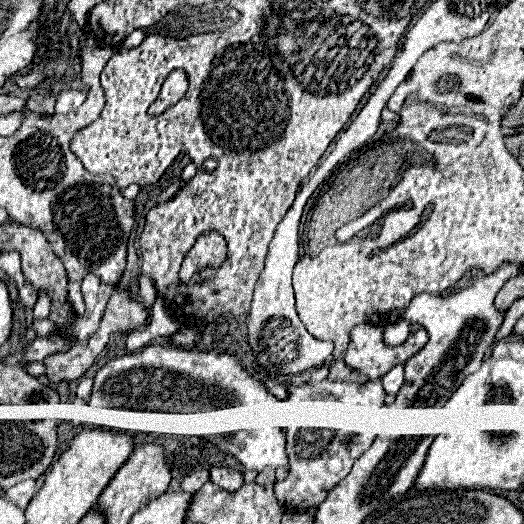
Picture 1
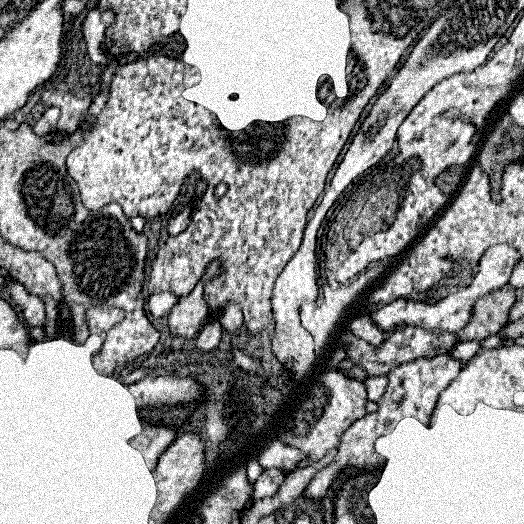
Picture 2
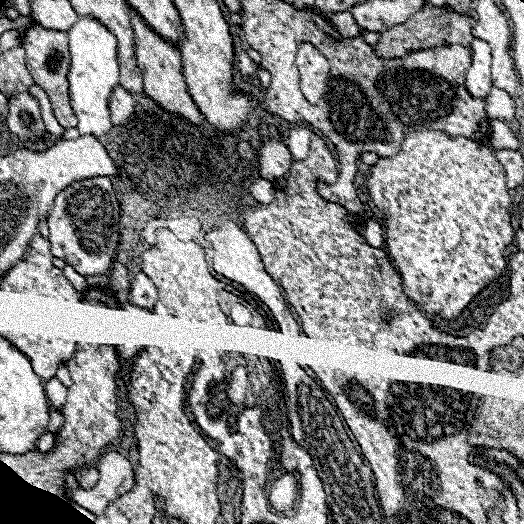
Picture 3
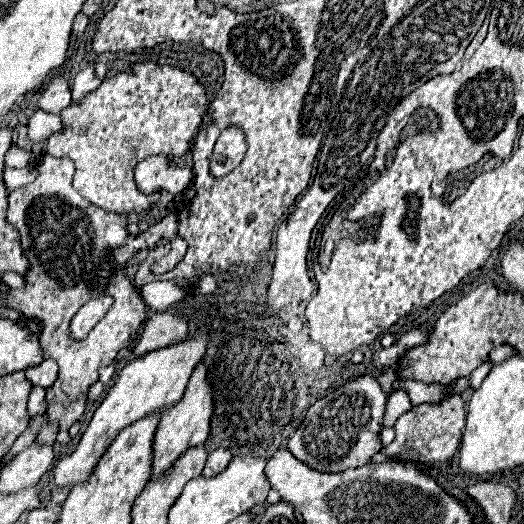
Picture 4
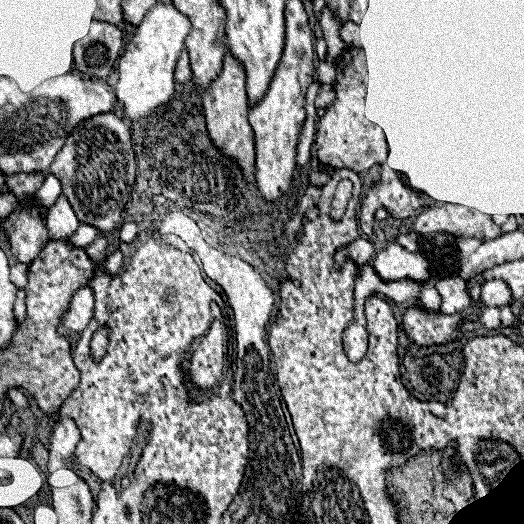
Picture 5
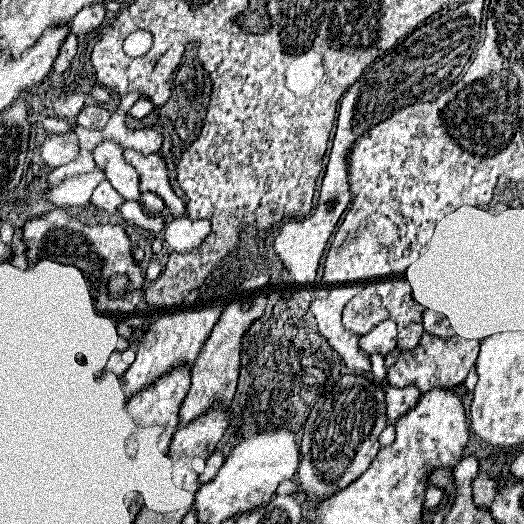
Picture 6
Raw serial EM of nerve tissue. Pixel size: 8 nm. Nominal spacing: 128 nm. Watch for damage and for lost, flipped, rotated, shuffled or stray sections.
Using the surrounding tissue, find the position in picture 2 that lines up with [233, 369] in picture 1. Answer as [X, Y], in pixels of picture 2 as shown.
[252, 393]

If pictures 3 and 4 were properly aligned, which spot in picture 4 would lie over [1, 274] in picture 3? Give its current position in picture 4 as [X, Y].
[429, 468]

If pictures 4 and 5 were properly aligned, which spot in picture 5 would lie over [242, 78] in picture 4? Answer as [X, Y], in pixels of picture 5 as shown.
[385, 400]

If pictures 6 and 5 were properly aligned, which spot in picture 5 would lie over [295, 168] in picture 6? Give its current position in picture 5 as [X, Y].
[299, 367]

